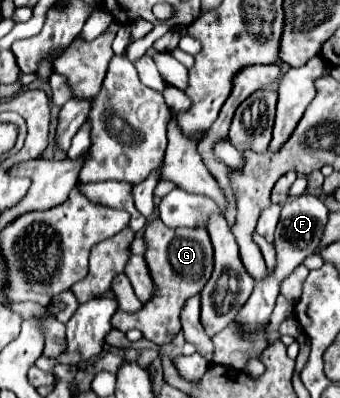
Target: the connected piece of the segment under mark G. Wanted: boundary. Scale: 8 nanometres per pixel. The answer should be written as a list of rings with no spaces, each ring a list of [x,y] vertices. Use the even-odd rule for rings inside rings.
[[[153,219],[145,225],[143,239],[147,245],[145,261],[155,285],[155,293],[151,295],[151,301],[143,303],[143,307],[135,313],[119,309],[111,319],[111,327],[123,333],[129,329],[139,329],[145,339],[161,347],[171,343],[181,331],[179,309],[183,301],[199,293],[209,281],[213,271],[213,247],[205,229],[167,229],[167,225],[163,225],[159,219]]]

